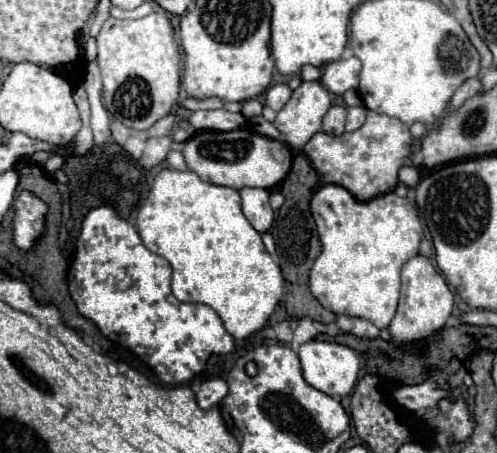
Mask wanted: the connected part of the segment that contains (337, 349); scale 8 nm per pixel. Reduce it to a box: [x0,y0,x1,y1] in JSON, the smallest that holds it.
[298,340,360,398]

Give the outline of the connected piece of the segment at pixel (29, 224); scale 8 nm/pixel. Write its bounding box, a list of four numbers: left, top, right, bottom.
[14,192,46,250]

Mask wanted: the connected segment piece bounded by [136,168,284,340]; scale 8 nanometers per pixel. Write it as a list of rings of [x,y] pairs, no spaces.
[[[164,168],[156,174],[148,198],[138,212],[136,230],[148,250],[170,262],[172,294],[180,302],[200,302],[214,308],[226,330],[238,340],[258,332],[282,298],[284,276],[266,252],[260,234],[244,218],[240,210],[240,194],[234,188],[202,182],[192,170],[180,172]]]

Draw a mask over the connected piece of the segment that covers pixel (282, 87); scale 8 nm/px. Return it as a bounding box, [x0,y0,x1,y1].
[266,84,292,112]

